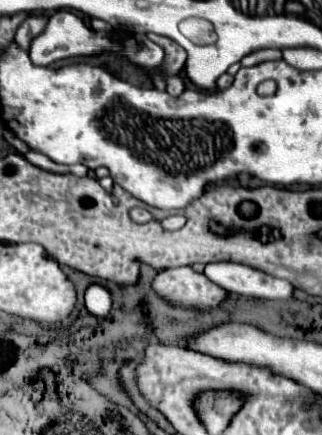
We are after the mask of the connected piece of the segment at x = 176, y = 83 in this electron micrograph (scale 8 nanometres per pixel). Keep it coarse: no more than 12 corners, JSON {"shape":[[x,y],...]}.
{"shape":[[178,74],[164,78],[166,92],[178,96],[184,92],[184,80]]}

